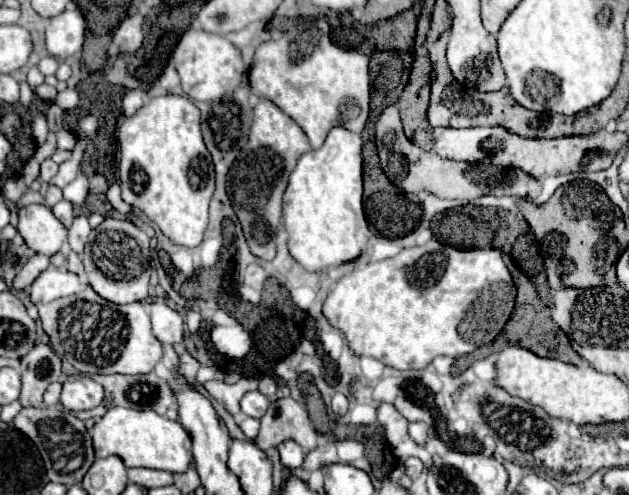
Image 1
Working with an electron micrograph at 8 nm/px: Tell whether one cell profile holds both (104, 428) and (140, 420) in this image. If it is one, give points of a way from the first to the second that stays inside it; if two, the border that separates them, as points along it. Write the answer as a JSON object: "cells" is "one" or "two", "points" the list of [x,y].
{"cells":"one","points":[[122,426]]}

